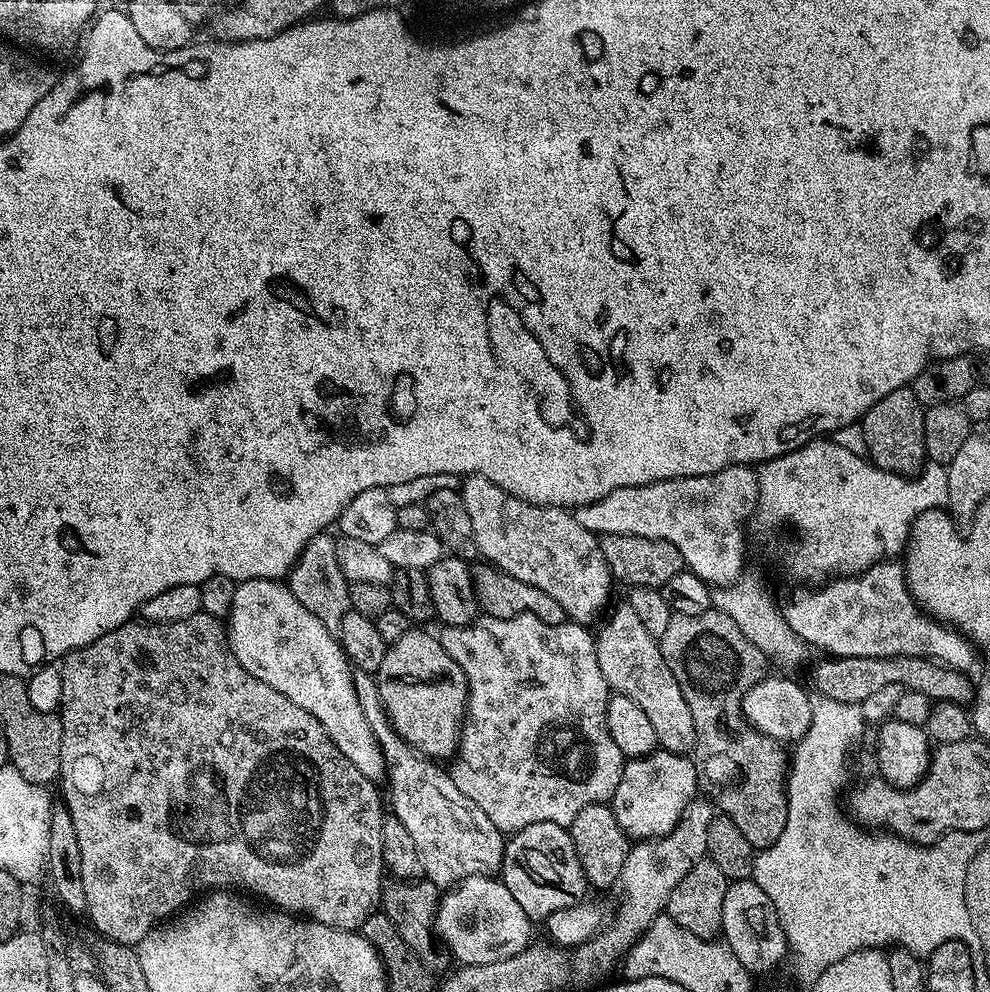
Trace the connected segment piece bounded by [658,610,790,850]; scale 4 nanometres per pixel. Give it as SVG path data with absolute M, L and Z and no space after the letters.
M709 610L691 616L690 614L682 614L681 616L673 615L670 618L670 626L666 626L666 634L662 634L662 638L658 642L660 645L660 653L662 658L666 658L666 666L670 666L670 674L674 674L674 678L678 678L678 686L682 686L682 698L686 698L686 706L690 706L690 714L694 714L694 726L696 727L696 743L698 752L704 757L699 757L698 772L702 777L702 788L706 793L707 799L723 815L734 822L734 826L738 826L738 830L742 830L742 834L746 837L746 842L750 842L753 850L770 847L774 842L778 842L778 834L782 834L782 830L786 830L786 818L788 817L788 793L786 791L786 777L790 767L790 756L787 751L783 752L781 745L777 741L772 740L769 736L763 736L758 729L749 725L748 721L742 715L742 701L744 695L750 690L750 686L754 686L759 680L764 679L766 669L766 657L762 650L758 650L758 646L754 646L754 642L750 642L750 638L746 638L746 634L742 634L742 630L738 630L738 626L734 626L734 622L726 615L725 612Z

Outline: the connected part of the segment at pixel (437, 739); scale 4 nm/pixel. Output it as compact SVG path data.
M409 627L398 642L388 645L386 658L374 674L376 689L396 733L421 757L444 762L440 760L447 761L458 752L460 729L468 710L468 679L433 633L431 636L416 628Z

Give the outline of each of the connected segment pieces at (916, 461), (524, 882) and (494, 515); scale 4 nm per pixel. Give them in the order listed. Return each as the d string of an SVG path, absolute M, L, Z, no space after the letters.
M908 386L894 390L874 402L874 406L870 406L870 410L858 424L867 459L879 468L899 476L909 477L919 472L926 463L924 410L925 405L918 402L918 398Z
M534 822L511 833L504 846L504 862L498 869L506 890L514 894L514 902L526 910L533 921L543 921L550 913L566 910L585 899L590 885L578 862L572 833L563 824Z
M466 476L461 484L464 485L459 485L458 493L470 516L475 551L480 551L489 565L510 574L510 578L518 578L518 582L526 582L526 586L538 586L538 590L550 594L550 598L562 606L569 621L588 626L591 620L601 619L602 613L609 607L608 599L612 596L614 581L612 571L606 566L606 558L602 558L597 533L586 530L571 511L526 502L502 490L502 486L490 482L490 478L485 476Z

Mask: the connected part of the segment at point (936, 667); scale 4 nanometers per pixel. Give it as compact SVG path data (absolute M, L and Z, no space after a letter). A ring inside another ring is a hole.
M834 656L820 658L812 668L811 687L817 693L834 702L860 704L862 698L877 692L881 686L902 686L910 692L926 694L933 702L945 700L955 704L967 705L973 698L974 684L967 680L965 673L958 668L947 668L935 660L921 656L883 656L882 658L858 658L857 656Z

